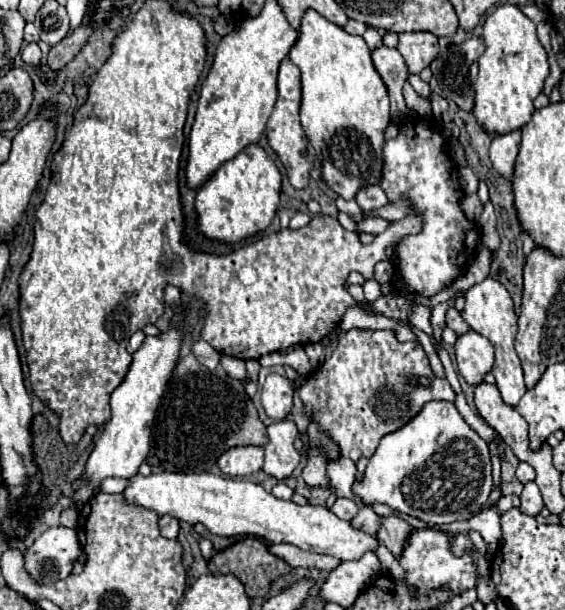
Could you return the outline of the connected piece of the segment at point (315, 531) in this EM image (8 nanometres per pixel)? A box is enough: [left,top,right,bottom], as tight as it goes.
[123,472,379,560]

